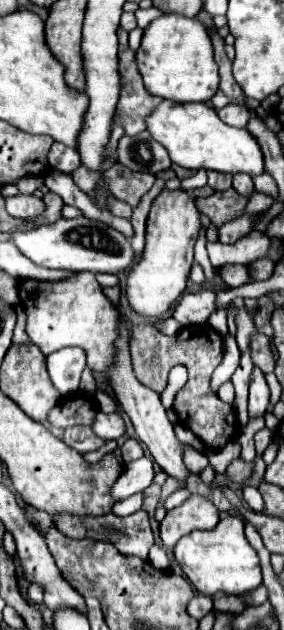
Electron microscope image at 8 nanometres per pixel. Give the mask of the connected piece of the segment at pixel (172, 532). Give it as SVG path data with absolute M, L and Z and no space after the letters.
M194 495L186 499L180 507L170 509L160 523L160 537L168 549L174 549L182 535L194 529L212 529L218 523L218 509L212 501Z

